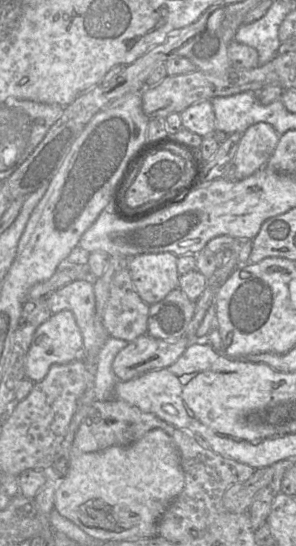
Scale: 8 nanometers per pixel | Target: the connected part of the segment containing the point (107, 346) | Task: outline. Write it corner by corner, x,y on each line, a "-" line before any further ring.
108,337
101,348
95,366
95,398
98,401
113,400
114,388
120,380
112,369
112,362
119,351
125,348
128,342
122,339

